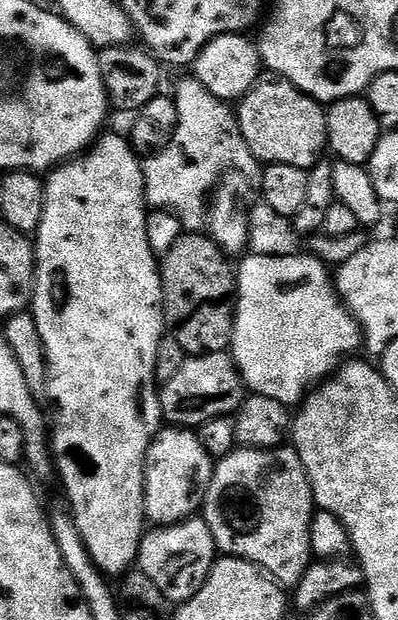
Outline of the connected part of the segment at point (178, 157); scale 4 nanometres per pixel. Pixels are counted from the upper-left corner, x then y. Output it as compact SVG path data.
M194 78L181 81L173 97L177 108L177 128L170 144L143 162L143 179L148 205L174 214L182 229L191 233L199 214L204 214L209 197L224 177L237 173L253 178L260 173L261 166L244 142L234 109L222 98L213 96Z

